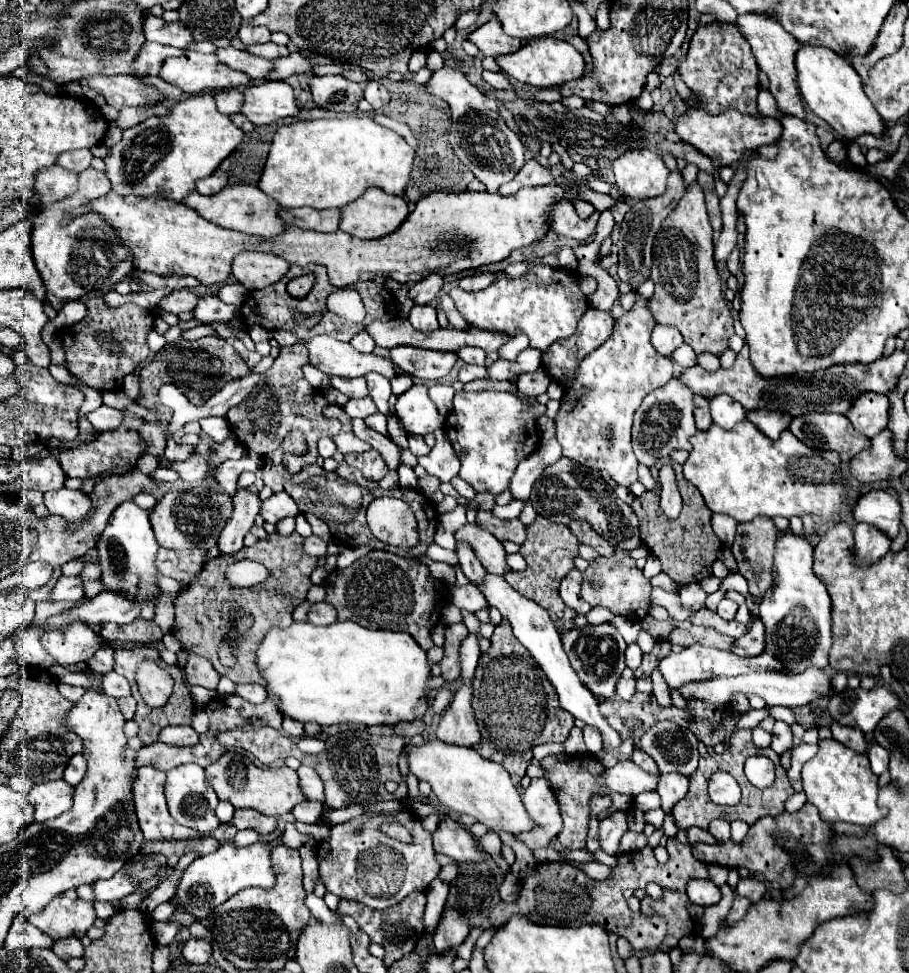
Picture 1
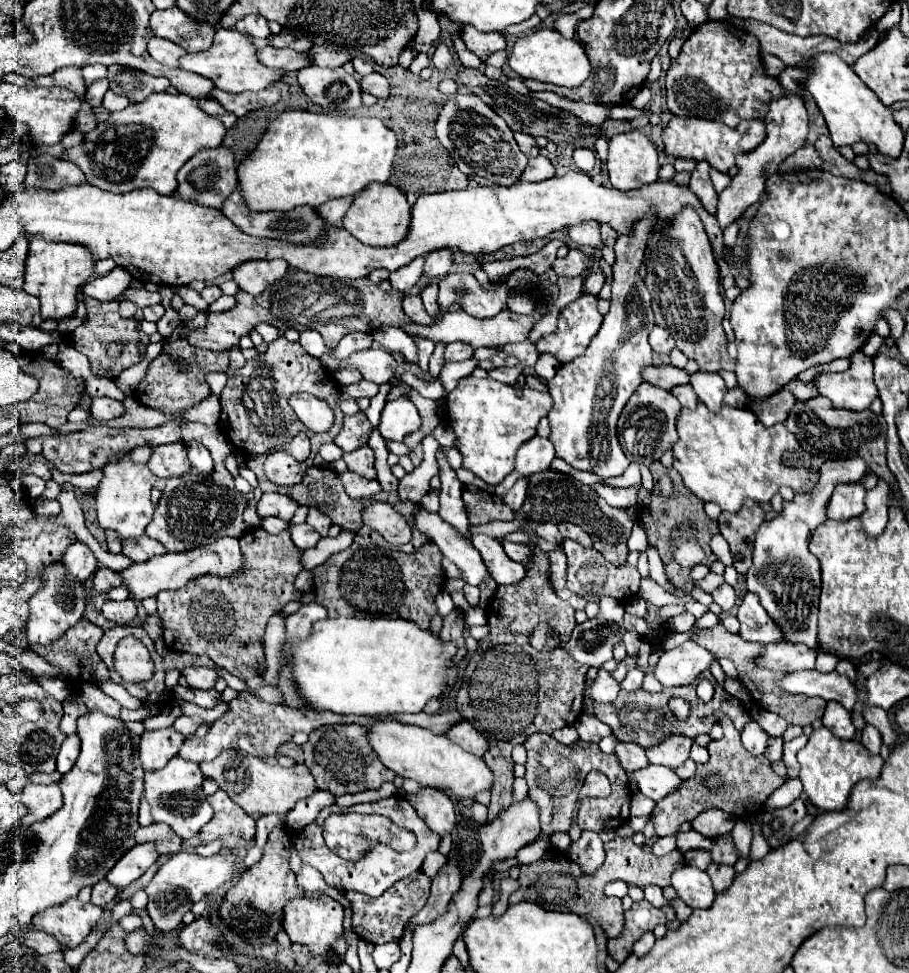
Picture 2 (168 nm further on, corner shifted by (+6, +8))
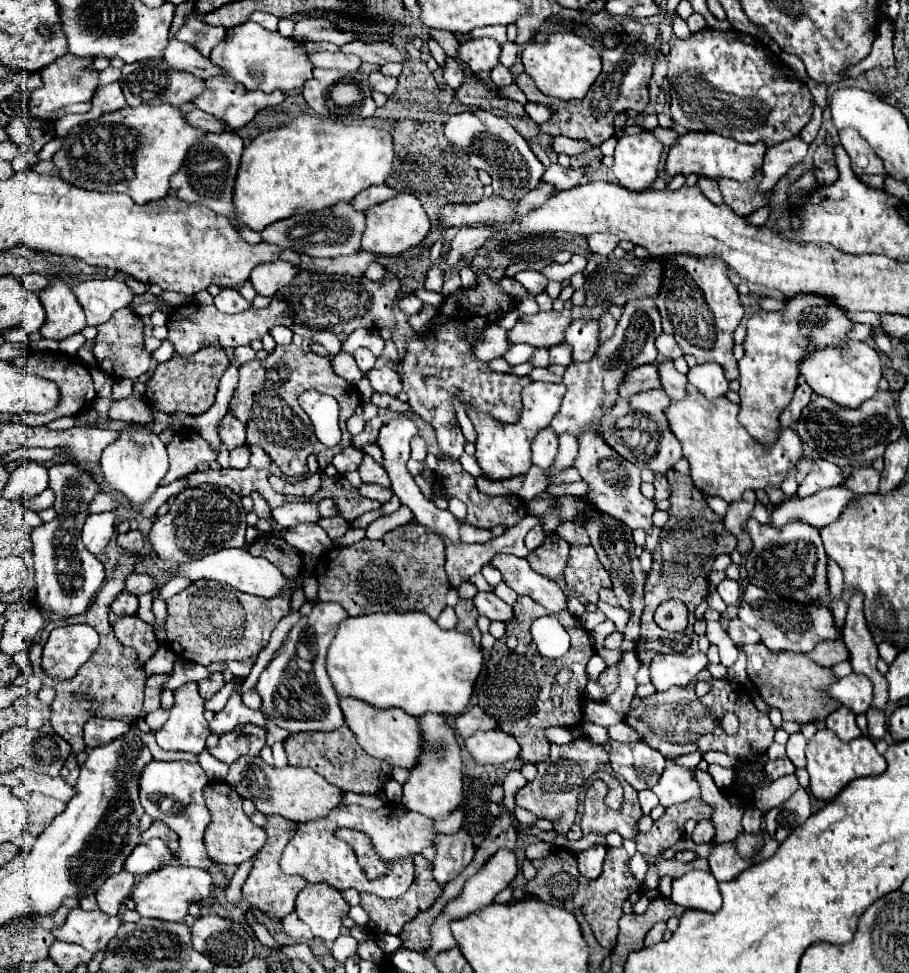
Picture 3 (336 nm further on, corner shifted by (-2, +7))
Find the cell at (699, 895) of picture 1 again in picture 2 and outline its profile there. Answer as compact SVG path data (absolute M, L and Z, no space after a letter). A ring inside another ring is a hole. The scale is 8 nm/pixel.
M685 865L671 875L671 887L677 891L677 897L685 901L691 909L709 909L715 899L711 879L705 871Z

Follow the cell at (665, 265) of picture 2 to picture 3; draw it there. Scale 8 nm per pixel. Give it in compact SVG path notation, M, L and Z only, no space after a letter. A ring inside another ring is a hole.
M677 254L673 258L663 258L661 270L661 288L655 302L663 318L663 332L675 336L683 354L695 356L699 364L717 362L725 370L727 380L735 380L739 368L733 358L733 332L743 318L743 304L737 288L727 276L727 264L723 264L719 256L699 258Z

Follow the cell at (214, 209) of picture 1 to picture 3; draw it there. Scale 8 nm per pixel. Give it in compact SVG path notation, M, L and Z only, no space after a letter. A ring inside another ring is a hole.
M337 202L325 210L297 214L279 222L273 222L261 232L263 242L277 244L279 248L287 248L293 252L303 252L313 258L337 258L357 252L361 248L361 234L365 228L365 214L355 212L349 202Z

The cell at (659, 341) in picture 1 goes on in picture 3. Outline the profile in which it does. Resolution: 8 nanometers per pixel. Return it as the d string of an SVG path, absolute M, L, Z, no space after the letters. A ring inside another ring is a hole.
M663 332L663 334L655 340L655 346L657 346L659 354L661 354L661 356L665 356L665 358L675 360L675 358L683 356L683 352L681 352L679 344L675 342L675 336L671 336L671 334L665 334L665 332Z

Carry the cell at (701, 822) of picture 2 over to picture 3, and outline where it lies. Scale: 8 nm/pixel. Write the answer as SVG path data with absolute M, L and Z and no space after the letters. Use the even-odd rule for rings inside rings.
M701 820L697 824L697 828L695 828L695 832L693 832L691 838L701 844L701 842L711 842L713 836L715 836L715 824L711 820Z

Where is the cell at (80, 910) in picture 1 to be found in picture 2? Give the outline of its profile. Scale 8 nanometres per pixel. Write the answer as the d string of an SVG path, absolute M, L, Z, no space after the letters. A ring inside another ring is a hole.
M77 897L65 901L59 907L51 907L35 915L33 925L59 939L65 947L77 947L101 921L103 907L93 903L81 903Z

